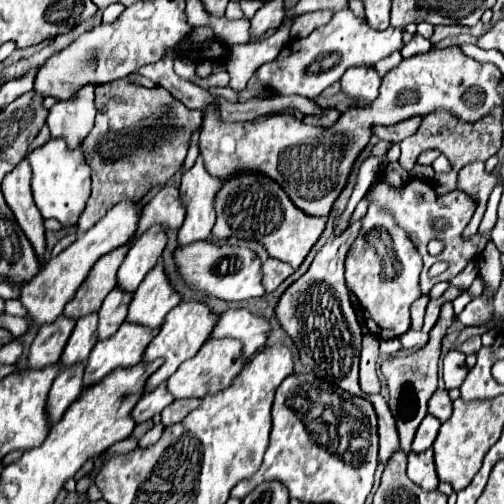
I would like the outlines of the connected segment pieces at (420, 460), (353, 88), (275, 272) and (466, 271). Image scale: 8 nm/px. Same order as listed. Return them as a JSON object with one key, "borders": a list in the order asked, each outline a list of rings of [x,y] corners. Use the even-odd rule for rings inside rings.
{"borders":[[[[432,449],[408,455],[408,477],[424,491],[438,489],[438,477],[436,477],[436,469],[434,469]]],[[[366,65],[358,67],[358,69],[348,69],[344,73],[344,77],[340,79],[342,85],[342,93],[354,97],[354,99],[362,99],[366,103],[372,103],[378,97],[378,87],[380,87],[380,77],[376,73],[374,67],[366,69]]],[[[268,257],[268,261],[262,265],[262,273],[264,273],[262,285],[264,285],[264,289],[270,293],[270,291],[274,291],[288,275],[292,275],[294,269],[290,267],[290,263],[284,263],[284,261],[280,261],[280,259]]],[[[470,261],[454,279],[452,279],[449,283],[452,285],[458,285],[458,287],[462,287],[462,289],[468,289],[470,287],[470,283],[476,279],[476,275],[478,275],[478,269],[476,269],[476,261]]]]}

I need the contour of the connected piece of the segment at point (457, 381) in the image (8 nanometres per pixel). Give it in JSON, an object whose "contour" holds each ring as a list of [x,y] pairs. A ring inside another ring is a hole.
{"contour":[[[450,351],[444,357],[444,383],[446,389],[458,389],[462,385],[462,381],[468,375],[468,367],[466,367],[466,353],[462,351]]]}

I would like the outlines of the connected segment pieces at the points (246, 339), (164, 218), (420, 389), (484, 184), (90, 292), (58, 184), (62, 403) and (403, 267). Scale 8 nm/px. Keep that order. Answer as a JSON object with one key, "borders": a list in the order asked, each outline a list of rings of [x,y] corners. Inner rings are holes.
{"borders":[[[[230,309],[222,313],[216,321],[208,339],[224,339],[232,337],[242,341],[242,355],[250,359],[258,347],[264,345],[270,333],[270,325],[266,319],[252,315],[246,309]]],[[[162,187],[142,209],[140,213],[140,221],[138,221],[138,229],[136,235],[132,239],[132,243],[146,233],[146,229],[150,229],[152,225],[160,225],[166,229],[178,229],[184,221],[184,205],[180,203],[178,197],[178,189],[176,187]]],[[[444,303],[440,309],[440,319],[438,323],[432,327],[430,331],[430,339],[428,343],[412,353],[410,357],[392,357],[386,359],[380,365],[382,375],[388,381],[390,387],[390,411],[396,419],[396,427],[398,427],[398,435],[400,435],[400,447],[402,451],[408,455],[412,451],[412,441],[414,441],[414,433],[418,429],[418,425],[422,423],[422,419],[426,417],[426,409],[428,409],[428,399],[432,397],[432,393],[436,391],[436,383],[438,383],[438,359],[440,359],[440,347],[442,347],[442,339],[446,335],[446,329],[452,325],[454,321],[454,311],[452,311],[452,303]]],[[[484,161],[468,163],[464,169],[458,171],[458,189],[476,201],[476,211],[474,211],[468,227],[464,229],[464,239],[470,239],[472,235],[476,235],[482,215],[486,211],[486,201],[488,201],[496,183],[498,183],[496,175],[494,173],[488,175],[484,171]]],[[[124,245],[124,247],[118,247],[110,253],[106,253],[104,257],[100,257],[96,261],[96,265],[88,273],[86,281],[82,283],[82,287],[78,289],[74,299],[68,301],[68,305],[64,307],[66,317],[80,319],[80,317],[90,315],[100,309],[104,297],[116,287],[116,271],[126,253],[128,253],[128,247]]],[[[62,137],[50,139],[42,147],[28,153],[26,159],[32,165],[32,193],[42,217],[44,219],[54,217],[62,223],[62,227],[74,227],[86,207],[86,201],[90,197],[90,187],[92,187],[92,179],[90,179],[92,169],[86,163],[82,145],[70,149]]],[[[84,363],[72,365],[68,369],[62,369],[54,379],[46,401],[46,417],[50,425],[56,425],[64,415],[64,411],[68,409],[68,405],[78,399],[82,391],[82,369]]],[[[370,205],[368,213],[362,219],[362,229],[346,255],[346,285],[364,307],[366,327],[374,337],[392,339],[392,337],[400,337],[410,329],[410,305],[420,297],[420,289],[418,289],[420,271],[422,271],[422,257],[414,249],[406,233],[402,233],[402,229],[396,225],[394,217],[386,209],[378,209],[376,205]]]]}

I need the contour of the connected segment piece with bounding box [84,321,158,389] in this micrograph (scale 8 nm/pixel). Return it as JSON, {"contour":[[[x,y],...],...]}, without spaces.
{"contour":[[[126,321],[126,323],[120,325],[120,329],[118,329],[112,337],[108,337],[108,339],[104,339],[104,341],[96,341],[92,353],[90,353],[88,359],[86,359],[84,389],[88,389],[88,387],[92,387],[94,383],[102,381],[106,375],[110,375],[110,373],[112,373],[114,369],[118,369],[118,367],[132,367],[132,365],[140,363],[146,345],[152,341],[152,337],[154,337],[156,333],[158,333],[158,331],[146,333],[146,329],[142,329],[142,325],[130,325],[130,323]]]}

